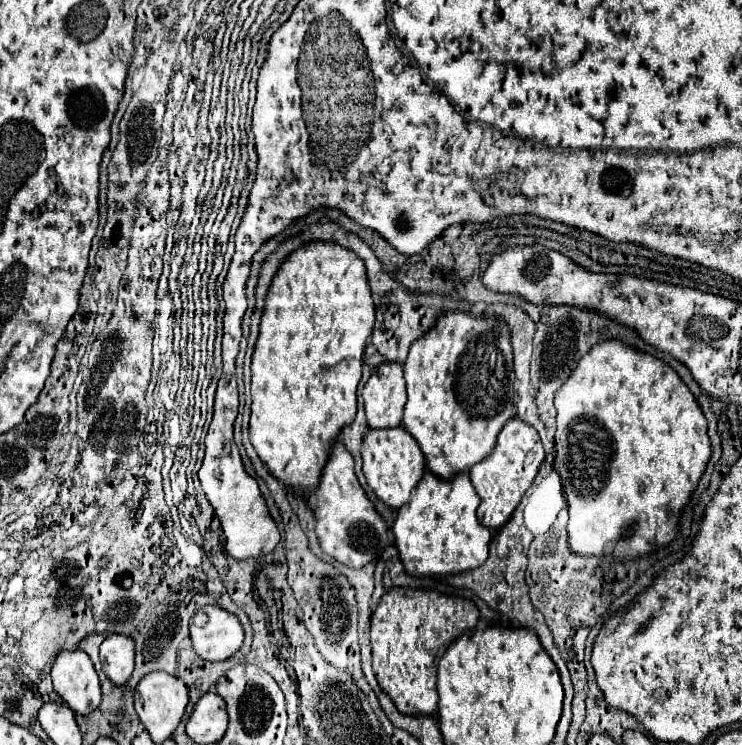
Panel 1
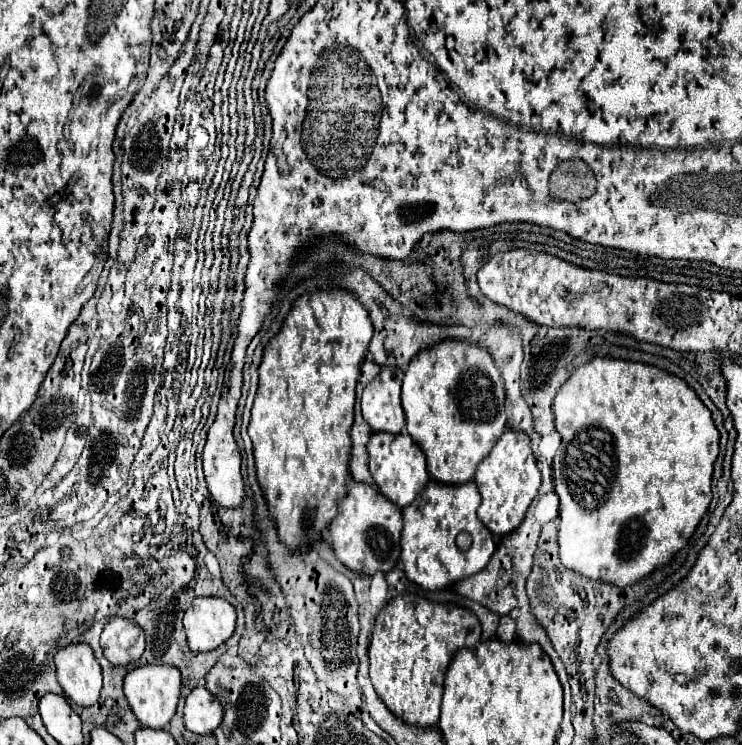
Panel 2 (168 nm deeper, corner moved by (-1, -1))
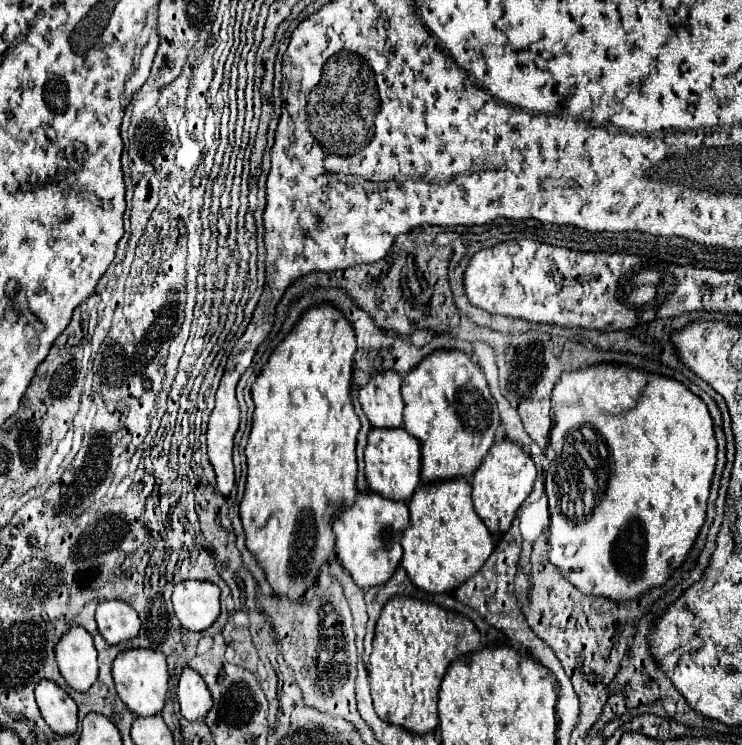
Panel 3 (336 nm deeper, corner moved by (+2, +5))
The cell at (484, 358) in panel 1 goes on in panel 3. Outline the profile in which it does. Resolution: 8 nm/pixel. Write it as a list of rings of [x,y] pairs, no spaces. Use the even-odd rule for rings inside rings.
[[[437,350],[429,354],[417,368],[413,368],[413,372],[405,376],[401,394],[405,400],[403,428],[421,442],[421,482],[431,484],[439,480],[471,476],[487,456],[493,444],[495,430],[499,426],[497,404],[489,394],[489,386],[481,366],[473,362],[471,356],[459,350]]]

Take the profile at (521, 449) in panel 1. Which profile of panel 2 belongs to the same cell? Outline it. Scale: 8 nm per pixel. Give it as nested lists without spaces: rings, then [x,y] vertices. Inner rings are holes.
[[[508,428],[500,442],[492,448],[492,452],[480,462],[476,476],[474,476],[478,490],[482,494],[482,504],[478,508],[480,522],[498,536],[504,536],[518,528],[524,518],[526,508],[530,506],[532,498],[540,488],[540,470],[536,468],[536,456],[530,446],[530,438],[520,432]]]

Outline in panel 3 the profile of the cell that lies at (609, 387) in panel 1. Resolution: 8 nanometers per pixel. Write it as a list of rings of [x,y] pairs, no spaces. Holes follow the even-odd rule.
[[[597,364],[583,370],[563,372],[559,384],[553,388],[551,394],[551,410],[555,424],[551,428],[549,446],[545,450],[545,456],[549,460],[549,466],[545,470],[545,492],[549,496],[549,516],[551,516],[549,562],[557,568],[557,572],[565,580],[569,580],[581,594],[587,596],[605,596],[609,600],[629,602],[643,596],[651,588],[663,586],[671,578],[673,570],[687,560],[707,516],[707,498],[715,470],[717,442],[713,432],[713,420],[707,412],[705,402],[673,378],[647,374],[641,370],[633,370],[629,366]]]

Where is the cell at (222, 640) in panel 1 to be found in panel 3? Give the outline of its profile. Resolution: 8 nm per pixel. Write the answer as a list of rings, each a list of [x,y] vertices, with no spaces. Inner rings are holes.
[[[183,580],[173,586],[173,608],[181,626],[193,632],[209,628],[219,616],[219,588],[213,582]]]

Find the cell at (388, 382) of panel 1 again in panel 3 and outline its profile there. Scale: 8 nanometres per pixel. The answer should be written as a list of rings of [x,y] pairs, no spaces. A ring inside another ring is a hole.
[[[395,370],[375,374],[359,390],[359,402],[373,428],[399,428],[403,424],[401,376]]]

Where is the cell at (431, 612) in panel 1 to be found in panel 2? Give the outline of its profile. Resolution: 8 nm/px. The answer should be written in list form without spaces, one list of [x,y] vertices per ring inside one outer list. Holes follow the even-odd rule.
[[[404,592],[392,598],[376,616],[370,642],[370,680],[386,704],[400,720],[414,726],[434,726],[440,716],[444,672],[460,648],[480,642],[480,620],[458,604],[430,602],[418,594]]]

